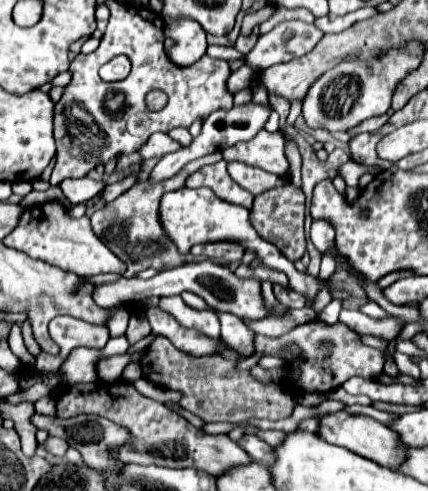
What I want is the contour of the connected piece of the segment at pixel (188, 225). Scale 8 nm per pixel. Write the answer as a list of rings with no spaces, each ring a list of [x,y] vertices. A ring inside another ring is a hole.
[[[180,188],[174,192],[166,192],[160,200],[160,226],[164,230],[164,234],[176,244],[180,254],[188,254],[190,248],[194,244],[206,244],[206,242],[236,242],[242,244],[246,250],[254,250],[256,252],[256,260],[268,268],[280,270],[290,278],[290,288],[308,296],[310,304],[316,302],[318,292],[326,286],[330,288],[346,288],[346,292],[350,296],[356,298],[366,298],[366,290],[362,290],[362,286],[358,286],[358,282],[354,282],[350,278],[350,274],[346,274],[346,270],[336,270],[328,280],[322,280],[320,276],[310,276],[306,272],[298,272],[296,266],[270,242],[266,242],[264,238],[260,238],[256,234],[256,230],[250,226],[248,220],[248,210],[244,206],[238,204],[230,204],[220,200],[209,188]]]

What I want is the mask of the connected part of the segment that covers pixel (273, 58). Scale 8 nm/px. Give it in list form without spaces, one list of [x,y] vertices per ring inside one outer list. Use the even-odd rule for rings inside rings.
[[[282,22],[268,34],[260,36],[256,46],[246,54],[244,64],[250,68],[268,68],[274,64],[290,62],[312,50],[322,32],[306,22]]]

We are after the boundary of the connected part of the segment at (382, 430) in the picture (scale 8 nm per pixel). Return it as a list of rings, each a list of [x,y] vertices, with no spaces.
[[[336,412],[328,414],[322,418],[320,424],[320,436],[336,446],[344,446],[364,458],[374,460],[380,466],[386,468],[396,468],[398,462],[402,462],[402,450],[406,450],[406,444],[402,444],[402,438],[398,438],[398,432],[388,428],[386,424],[376,422],[374,418],[360,416],[360,414],[346,414],[346,412]]]

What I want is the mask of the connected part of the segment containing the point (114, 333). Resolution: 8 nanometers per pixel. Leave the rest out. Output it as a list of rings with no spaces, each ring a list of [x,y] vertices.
[[[120,306],[114,311],[107,324],[111,337],[119,337],[126,332],[130,315],[125,306]]]

